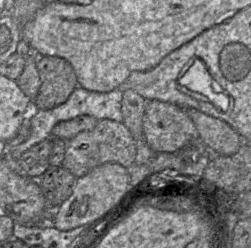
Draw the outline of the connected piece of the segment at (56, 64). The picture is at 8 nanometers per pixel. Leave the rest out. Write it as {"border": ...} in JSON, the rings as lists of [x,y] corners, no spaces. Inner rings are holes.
{"border":[[[39,56],[37,70],[41,79],[32,109],[49,110],[63,104],[78,87],[71,64],[58,56]]]}

